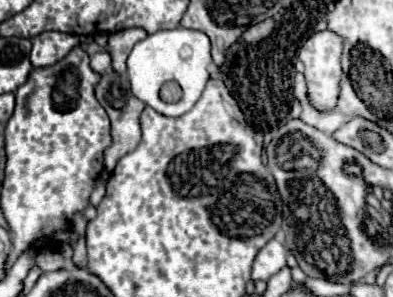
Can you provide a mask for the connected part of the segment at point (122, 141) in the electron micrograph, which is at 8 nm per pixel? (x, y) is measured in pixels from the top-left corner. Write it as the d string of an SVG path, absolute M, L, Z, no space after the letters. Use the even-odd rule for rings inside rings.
M116 72L110 74L102 74L100 84L96 86L96 98L100 102L100 106L106 110L108 118L110 118L110 134L112 134L112 146L104 152L104 166L108 172L114 170L116 162L132 152L138 142L140 142L140 114L144 110L144 104L130 92L130 82L126 76L120 76Z

